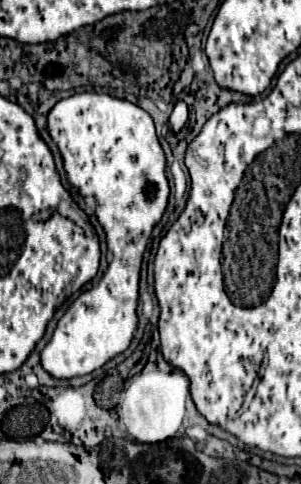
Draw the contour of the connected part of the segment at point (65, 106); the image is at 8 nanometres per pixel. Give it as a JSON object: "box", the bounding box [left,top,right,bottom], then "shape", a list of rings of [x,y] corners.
{"box":[39,92,169,378],"shape":[[[81,92],[69,98],[59,100],[47,114],[47,130],[51,140],[57,144],[67,180],[81,196],[93,196],[97,200],[95,216],[107,234],[107,246],[111,252],[111,264],[99,284],[91,290],[85,290],[61,316],[53,338],[39,352],[39,360],[45,372],[53,378],[73,378],[85,376],[93,370],[101,368],[113,356],[125,352],[133,340],[137,330],[137,302],[139,302],[139,272],[143,262],[143,252],[147,248],[147,240],[163,218],[163,212],[169,202],[169,182],[165,176],[165,152],[157,140],[155,124],[149,112],[141,106],[131,104],[127,100],[113,98],[109,94],[97,92]]]}

